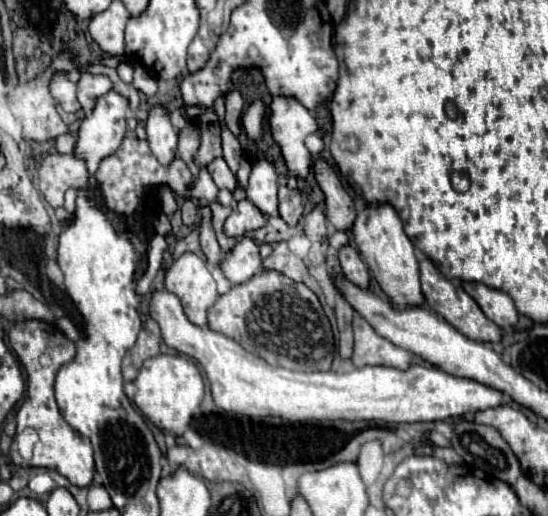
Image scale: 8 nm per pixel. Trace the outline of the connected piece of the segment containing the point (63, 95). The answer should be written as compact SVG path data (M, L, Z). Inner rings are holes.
M55 72L49 82L49 90L65 112L77 112L81 108L77 102L77 84L69 80L67 72Z

